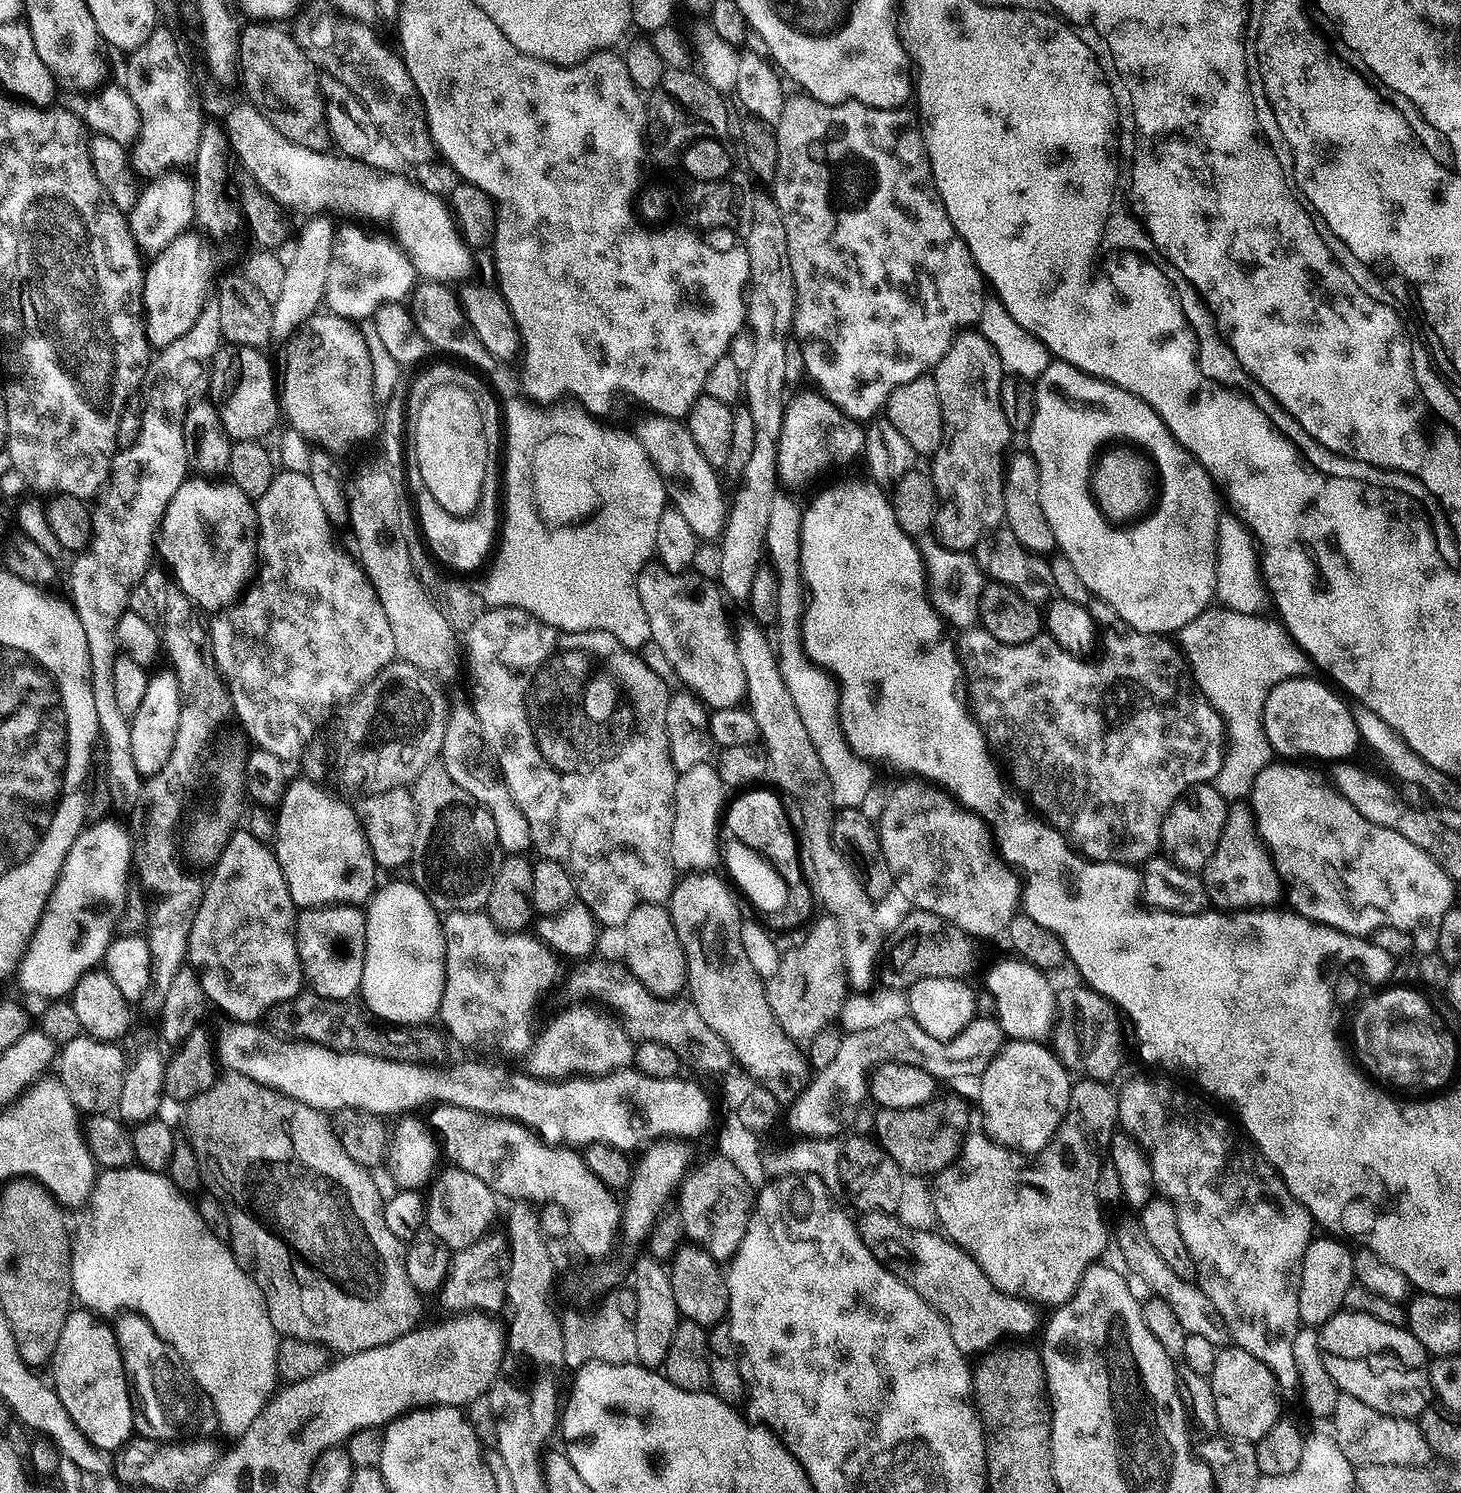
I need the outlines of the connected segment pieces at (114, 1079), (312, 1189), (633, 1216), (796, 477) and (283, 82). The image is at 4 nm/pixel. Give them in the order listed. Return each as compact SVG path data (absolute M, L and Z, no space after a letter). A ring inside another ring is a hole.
M87 1034L70 1038L70 1042L59 1045L54 1061L54 1076L81 1113L108 1114L117 1107L123 1086L120 1059L123 1058L124 1052L120 1046L111 1040L96 1040Z
M239 1074L221 1075L209 1088L191 1097L186 1107L186 1135L200 1167L203 1187L214 1199L220 1201L228 1223L227 1243L236 1255L237 1263L248 1272L264 1295L270 1322L281 1337L309 1340L315 1344L323 1344L325 1349L333 1353L336 1351L336 1354L347 1354L386 1346L413 1331L421 1323L422 1296L416 1291L408 1273L405 1241L399 1240L390 1226L386 1226L385 1197L380 1196L379 1186L368 1173L371 1171L365 1165L354 1162L354 1158L350 1158L350 1154L342 1150L342 1142L338 1142L333 1121L321 1109L312 1108L306 1102ZM248 1212L266 1212L264 1224L280 1228L258 1228L252 1220L248 1220ZM264 1232L284 1232L284 1236L288 1236L308 1256L320 1258L336 1266L338 1270L342 1268L338 1274L338 1282L344 1282L344 1286L340 1284L336 1288L344 1288L344 1298L340 1298L342 1292L332 1292L332 1302L326 1306L330 1310L330 1314L326 1312L326 1326L320 1326L320 1322L316 1320L306 1320L306 1316L302 1314L300 1292L292 1284L286 1252L274 1238ZM328 1234L346 1234L346 1246L354 1248L352 1268L342 1264L344 1252L340 1248L340 1242L344 1240L332 1240ZM336 1300L344 1300L344 1306L336 1306Z
M660 1138L652 1143L654 1144L648 1144L640 1152L645 1151L641 1154L640 1161L635 1161L631 1179L626 1185L628 1197L622 1200L622 1236L632 1244L638 1243L639 1240L640 1243L647 1241L652 1227L667 1209L664 1207L667 1206L668 1199L677 1195L680 1185L684 1183L684 1178L690 1171L687 1143L673 1138Z
M819 391L800 392L787 401L784 409L784 423L781 426L780 441L777 442L777 470L779 483L788 488L800 488L811 480L819 478L831 468L844 468L852 464L864 450L864 428L857 421L846 418L845 413L827 396Z
M252 22L249 23L249 28L245 27L240 33L239 37L239 63L238 76L241 80L244 79L244 88L248 91L247 99L255 104L261 112L264 113L270 123L278 130L278 134L282 134L286 138L290 138L290 142L294 142L298 146L306 146L307 148L315 148L317 150L324 150L329 147L330 137L328 135L328 123L326 122L326 110L324 109L324 96L320 93L320 76L317 69L314 67L309 55L303 48L298 46L298 42L292 37L291 31L282 29L272 22Z

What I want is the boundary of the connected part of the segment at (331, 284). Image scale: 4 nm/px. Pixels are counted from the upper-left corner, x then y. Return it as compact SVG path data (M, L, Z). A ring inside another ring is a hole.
M352 224L337 231L324 286L323 303L326 308L328 304L329 313L345 316L353 322L364 322L372 317L378 306L409 299L418 280L416 268L395 239L385 236L371 236Z

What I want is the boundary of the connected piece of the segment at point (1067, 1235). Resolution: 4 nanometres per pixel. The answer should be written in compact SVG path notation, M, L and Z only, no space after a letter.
M1080 1078L1075 1081L1070 1090L1070 1102L1068 1103L1068 1113L1062 1118L1058 1130L1052 1136L1052 1141L1040 1152L1035 1153L1034 1158L1029 1158L1023 1152L1011 1152L1009 1148L1003 1148L997 1140L992 1140L983 1131L969 1131L964 1137L964 1143L960 1145L960 1152L956 1156L953 1164L945 1166L941 1172L936 1173L934 1183L931 1185L932 1205L936 1207L936 1218L943 1235L952 1243L967 1252L978 1262L978 1266L986 1274L986 1278L998 1291L1004 1293L1009 1298L1026 1300L1033 1305L1052 1304L1059 1306L1065 1304L1076 1290L1076 1285L1080 1283L1080 1278L1093 1262L1099 1261L1104 1252L1104 1247L1110 1244L1110 1232L1104 1229L1104 1220L1100 1217L1100 1200L1096 1197L1096 1187L1100 1184L1100 1160L1096 1157L1096 1152L1092 1149L1092 1135L1097 1132L1104 1142L1111 1140L1114 1129L1117 1127L1116 1119L1116 1095L1113 1089L1108 1089L1109 1085L1103 1080L1090 1080Z

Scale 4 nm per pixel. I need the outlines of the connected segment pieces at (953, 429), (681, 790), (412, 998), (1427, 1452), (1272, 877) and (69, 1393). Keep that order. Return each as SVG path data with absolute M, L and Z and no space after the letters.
M979 330L961 331L948 345L946 354L934 369L936 400L940 403L944 423L944 437L930 456L930 475L938 501L934 535L942 546L952 552L975 549L985 534L1004 524L1004 466L1008 442L1014 434L1006 422L1006 414L1002 414L1000 401L1000 387L1005 375L998 354Z
M715 763L692 764L676 777L674 822L670 834L672 866L680 874L703 874L719 869L722 864L722 809L726 789Z
M408 878L389 879L388 884L377 887L370 898L364 918L366 943L359 995L368 1002L367 1011L372 1011L388 1024L427 1025L424 1024L427 1016L439 1009L442 991L442 962L446 958L446 946L442 943L441 913L428 901L423 890Z
M1340 1395L1334 1402L1334 1414L1330 1418L1330 1435L1336 1441L1338 1450L1346 1454L1346 1458L1354 1466L1362 1464L1381 1464L1390 1466L1425 1467L1434 1453L1426 1442L1419 1423L1407 1416L1391 1416L1374 1410L1374 1406L1366 1406L1366 1402L1358 1402L1353 1396Z
M1233 803L1229 807L1214 854L1202 870L1202 879L1209 901L1220 910L1244 910L1249 906L1257 909L1270 908L1279 905L1279 900L1282 900L1280 875L1271 854L1260 839L1256 819L1247 803Z
M87 1310L79 1311L68 1312L66 1322L62 1326L62 1334L58 1334L58 1346L50 1361L50 1369L52 1368L50 1384L62 1402L66 1414L80 1431L81 1437L101 1453L112 1454L123 1448L133 1435L134 1401L124 1373L122 1354L116 1341L113 1325L105 1322L97 1313Z

